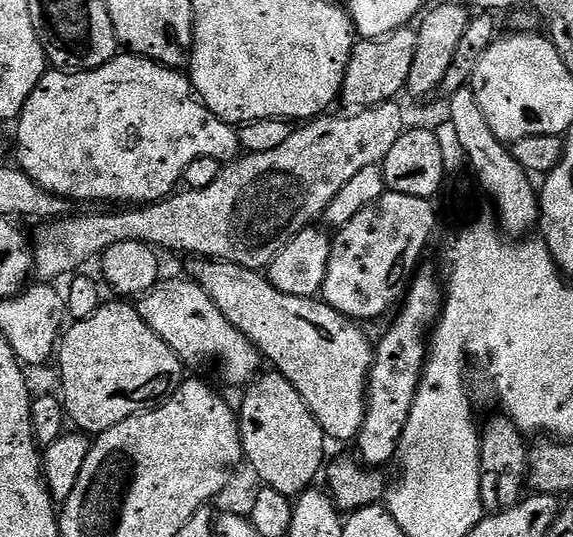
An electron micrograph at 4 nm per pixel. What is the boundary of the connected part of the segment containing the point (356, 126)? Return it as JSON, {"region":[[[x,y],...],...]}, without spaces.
{"region":[[[399,102],[383,103],[377,107],[353,110],[348,115],[325,113],[293,130],[291,137],[278,149],[267,153],[241,154],[232,163],[221,166],[218,181],[206,185],[206,189],[184,189],[173,193],[158,203],[137,206],[135,209],[104,209],[101,215],[77,214],[59,221],[49,222],[34,235],[34,275],[40,281],[56,281],[63,275],[79,272],[83,263],[99,260],[110,245],[122,245],[122,241],[147,243],[157,249],[185,251],[188,257],[221,259],[234,265],[248,267],[251,271],[267,268],[272,258],[305,227],[315,224],[324,210],[334,201],[338,189],[350,181],[350,177],[367,167],[383,164],[386,153],[394,149],[394,141],[406,130],[404,111]]]}

